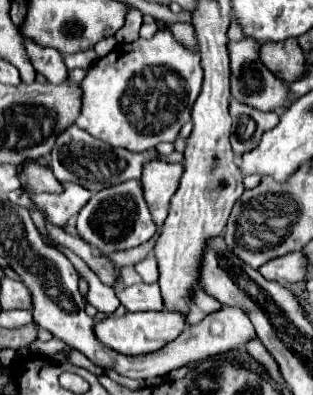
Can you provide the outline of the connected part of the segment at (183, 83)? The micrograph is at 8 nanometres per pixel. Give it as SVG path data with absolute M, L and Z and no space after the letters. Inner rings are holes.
M158 30L150 40L138 38L128 44L118 44L108 56L90 66L82 80L82 114L76 126L104 140L110 146L122 146L130 152L144 152L160 142L174 142L180 128L190 120L192 106L202 90L202 66L198 54L178 44L168 30Z

